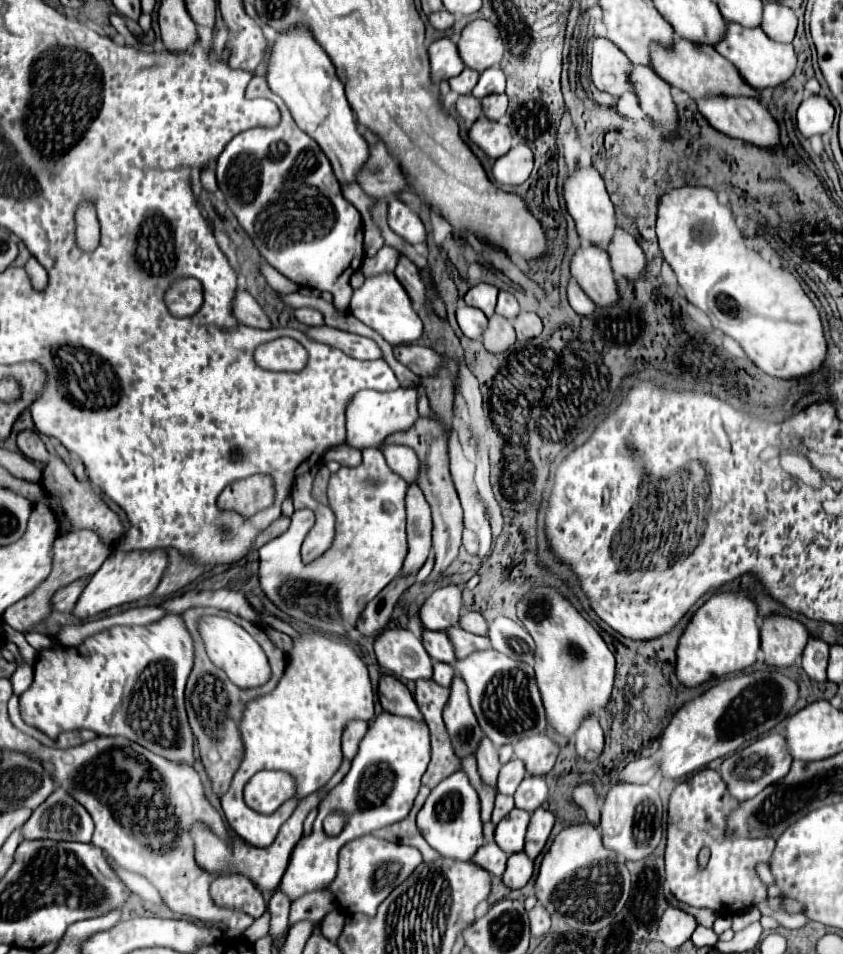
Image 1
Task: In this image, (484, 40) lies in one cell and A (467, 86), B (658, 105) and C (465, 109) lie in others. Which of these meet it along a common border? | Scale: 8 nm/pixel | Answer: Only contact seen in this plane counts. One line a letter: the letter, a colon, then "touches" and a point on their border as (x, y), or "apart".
A: touches (473, 69)
B: apart
C: apart

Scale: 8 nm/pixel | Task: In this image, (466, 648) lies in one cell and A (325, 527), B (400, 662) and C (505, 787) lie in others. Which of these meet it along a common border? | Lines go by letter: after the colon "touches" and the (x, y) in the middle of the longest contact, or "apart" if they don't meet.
A: apart
B: apart
C: apart

